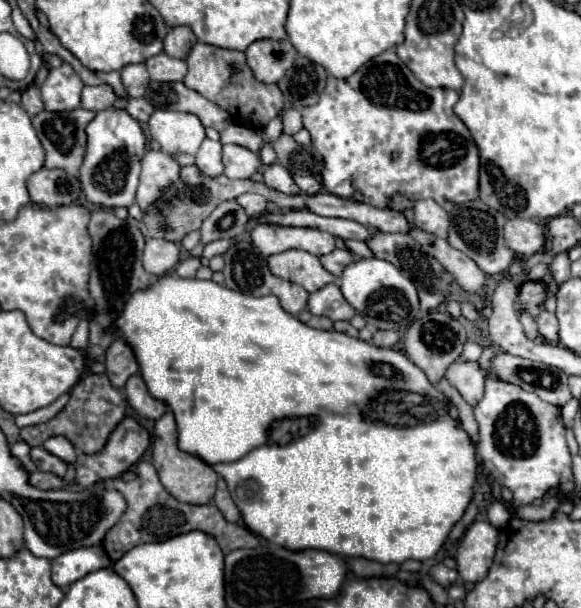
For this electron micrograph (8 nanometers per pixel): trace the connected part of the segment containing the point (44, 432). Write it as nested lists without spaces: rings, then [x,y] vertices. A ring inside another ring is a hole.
[[[88,374],[76,384],[76,394],[72,392],[68,404],[52,420],[44,422],[44,424],[22,428],[20,436],[30,446],[42,446],[42,442],[46,438],[62,434],[72,444],[76,444],[78,450],[82,450],[86,454],[96,454],[98,450],[102,450],[110,432],[124,416],[126,416],[126,400],[124,400],[122,392],[112,386],[112,382],[108,380],[106,374]]]

